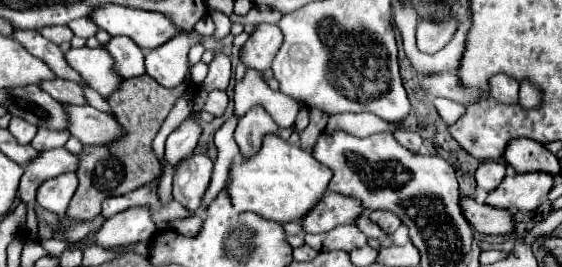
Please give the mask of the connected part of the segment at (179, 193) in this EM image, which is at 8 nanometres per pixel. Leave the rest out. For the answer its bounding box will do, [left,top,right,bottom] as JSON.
[174,153,212,211]

